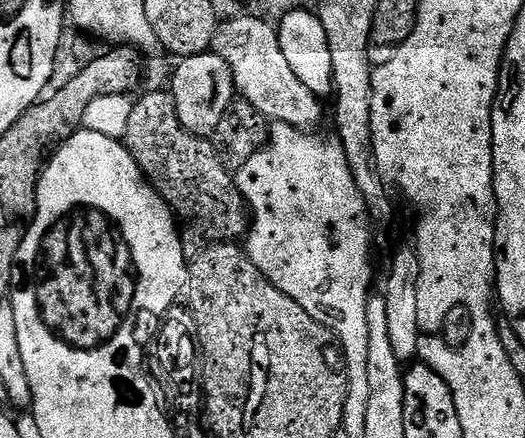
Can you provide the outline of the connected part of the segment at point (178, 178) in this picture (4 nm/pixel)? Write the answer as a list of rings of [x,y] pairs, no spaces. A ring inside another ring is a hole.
[[[169,90],[149,91],[153,92],[147,93],[141,101],[133,104],[123,143],[125,149],[131,154],[131,158],[135,158],[146,180],[157,191],[157,195],[165,199],[165,203],[173,211],[179,225],[181,245],[186,257],[197,256],[212,244],[240,241],[248,233],[251,213],[245,197],[237,188],[234,173],[223,166],[219,154],[213,149],[212,139],[197,137],[180,125],[179,116],[176,114],[175,98]]]

